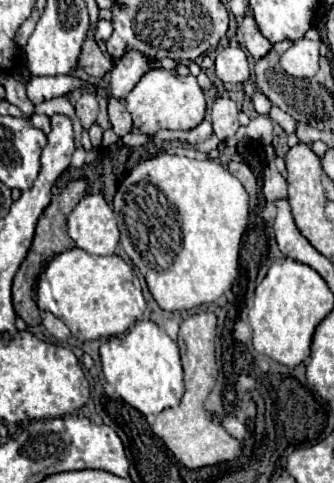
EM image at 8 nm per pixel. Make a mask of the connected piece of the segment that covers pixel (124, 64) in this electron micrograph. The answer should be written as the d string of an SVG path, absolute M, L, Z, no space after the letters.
M138 50L126 52L110 72L110 94L116 98L126 98L126 94L136 86L136 82L154 68L172 70L176 62L172 58L150 58Z

